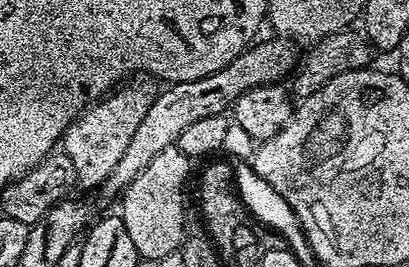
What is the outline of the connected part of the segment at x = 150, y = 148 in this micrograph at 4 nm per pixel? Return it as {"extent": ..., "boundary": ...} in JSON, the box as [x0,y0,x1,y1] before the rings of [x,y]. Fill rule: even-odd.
{"extent":[101,38,301,197],"boundary":[[[274,38],[275,40],[263,40],[252,43],[229,66],[209,74],[205,78],[197,78],[193,82],[181,82],[180,84],[167,84],[156,95],[153,106],[149,106],[141,126],[133,130],[133,138],[129,138],[129,146],[125,146],[125,154],[121,154],[121,162],[113,166],[113,174],[102,184],[101,192],[107,196],[118,197],[123,189],[128,188],[149,166],[149,162],[166,148],[178,145],[181,134],[193,122],[200,118],[210,116],[222,116],[245,94],[245,90],[256,88],[262,84],[277,84],[286,81],[294,73],[301,52],[298,52],[296,41],[291,38]]]}

